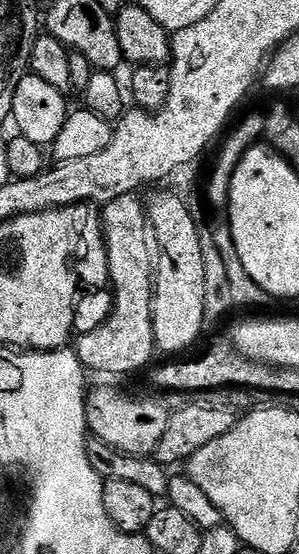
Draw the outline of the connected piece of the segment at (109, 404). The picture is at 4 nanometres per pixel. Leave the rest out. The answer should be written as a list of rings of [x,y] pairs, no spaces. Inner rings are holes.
[[[96,388],[87,393],[86,403],[89,433],[127,456],[151,457],[162,440],[162,434],[166,434],[169,413],[152,400],[139,400],[120,388]]]

